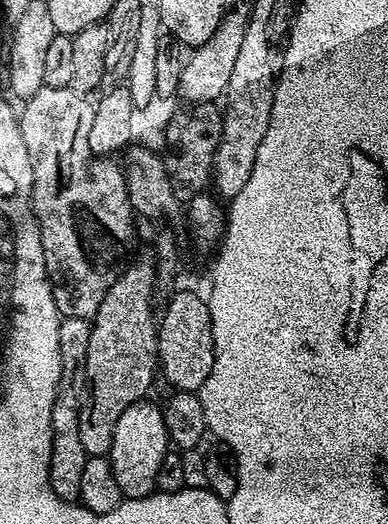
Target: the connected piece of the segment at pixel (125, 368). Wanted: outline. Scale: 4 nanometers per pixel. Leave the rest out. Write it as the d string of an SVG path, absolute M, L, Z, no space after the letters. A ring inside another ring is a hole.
M151 257L129 261L124 267L124 273L110 284L102 304L98 304L98 312L91 318L92 331L90 332L90 348L86 348L86 390L88 395L83 395L80 407L80 418L84 422L100 422L104 418L104 410L108 410L108 418L112 418L112 427L118 428L118 419L130 404L141 401L144 394L152 386L152 377L158 374L158 355L156 352L156 331L158 318L152 315L152 293L156 290L156 270L152 267Z

